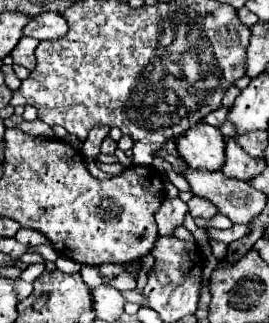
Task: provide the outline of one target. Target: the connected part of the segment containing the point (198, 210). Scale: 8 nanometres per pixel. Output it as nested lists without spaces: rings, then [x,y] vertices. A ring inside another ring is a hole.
[[[192,197],[188,201],[188,207],[190,207],[190,215],[196,219],[196,217],[202,217],[202,219],[212,219],[217,214],[218,210],[214,203],[210,199],[204,199],[204,197]]]

